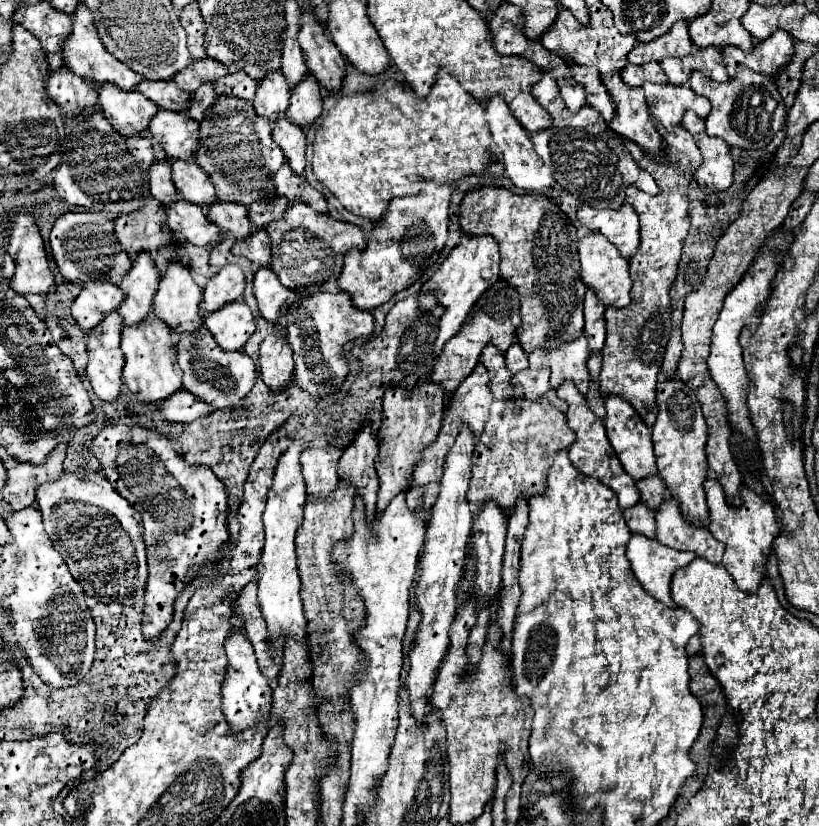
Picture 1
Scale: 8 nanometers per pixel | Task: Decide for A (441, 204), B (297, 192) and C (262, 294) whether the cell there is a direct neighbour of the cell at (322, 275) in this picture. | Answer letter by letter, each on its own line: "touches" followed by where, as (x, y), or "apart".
A: touches (343, 259)
B: touches (310, 206)
C: touches (281, 282)

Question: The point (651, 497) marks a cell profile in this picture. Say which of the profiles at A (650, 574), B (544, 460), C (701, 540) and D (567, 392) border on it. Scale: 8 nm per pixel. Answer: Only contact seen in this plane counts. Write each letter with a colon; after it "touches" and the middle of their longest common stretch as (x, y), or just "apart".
A: apart
B: apart
C: touches (661, 502)
D: touches (637, 489)

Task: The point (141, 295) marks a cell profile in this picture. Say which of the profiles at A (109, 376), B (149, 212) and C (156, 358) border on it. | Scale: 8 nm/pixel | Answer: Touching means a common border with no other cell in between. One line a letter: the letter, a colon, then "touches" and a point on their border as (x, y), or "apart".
A: touches (120, 315)
B: touches (138, 252)
C: touches (138, 322)

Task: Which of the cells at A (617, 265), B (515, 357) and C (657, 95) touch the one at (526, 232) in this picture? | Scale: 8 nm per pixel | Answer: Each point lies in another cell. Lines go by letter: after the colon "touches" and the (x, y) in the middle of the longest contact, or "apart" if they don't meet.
A: touches (580, 265)
B: touches (521, 346)
C: apart

